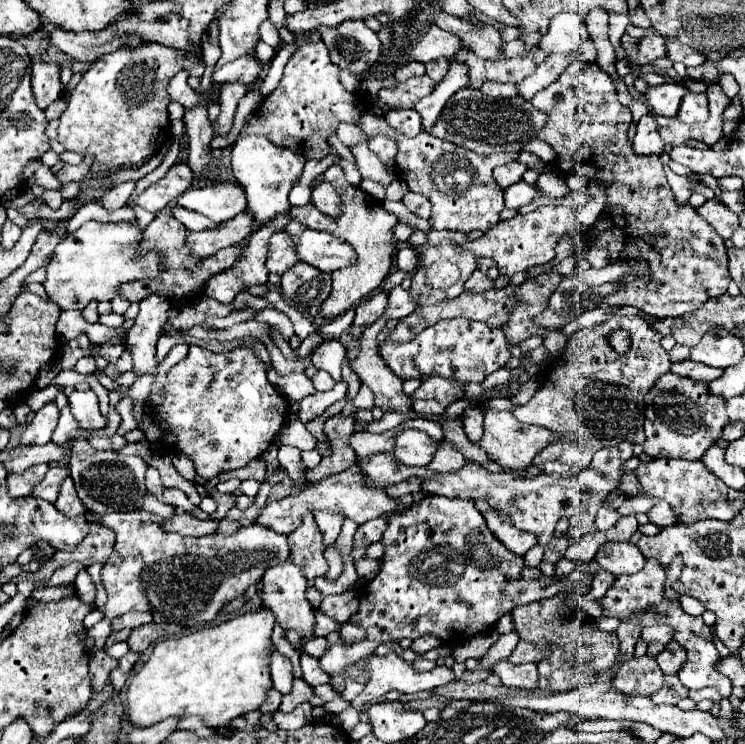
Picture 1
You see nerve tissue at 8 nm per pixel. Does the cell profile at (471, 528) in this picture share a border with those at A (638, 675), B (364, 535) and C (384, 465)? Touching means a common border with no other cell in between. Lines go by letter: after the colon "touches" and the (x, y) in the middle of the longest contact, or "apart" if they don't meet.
A: apart
B: touches (385, 528)
C: touches (453, 497)

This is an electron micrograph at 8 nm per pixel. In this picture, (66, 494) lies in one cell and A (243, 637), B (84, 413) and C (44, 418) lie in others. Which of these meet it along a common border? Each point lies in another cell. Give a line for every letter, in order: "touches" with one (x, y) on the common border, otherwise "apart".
A: apart
B: apart
C: apart

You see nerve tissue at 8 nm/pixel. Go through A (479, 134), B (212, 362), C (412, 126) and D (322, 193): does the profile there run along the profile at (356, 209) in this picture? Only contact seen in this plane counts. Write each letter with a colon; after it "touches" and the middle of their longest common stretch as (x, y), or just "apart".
A: apart
B: apart
C: apart
D: touches (337, 194)

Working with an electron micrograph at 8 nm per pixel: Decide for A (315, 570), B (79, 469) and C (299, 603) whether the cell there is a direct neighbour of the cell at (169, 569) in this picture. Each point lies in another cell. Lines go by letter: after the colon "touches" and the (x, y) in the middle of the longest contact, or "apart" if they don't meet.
A: touches (289, 546)
B: touches (116, 511)
C: touches (271, 567)

